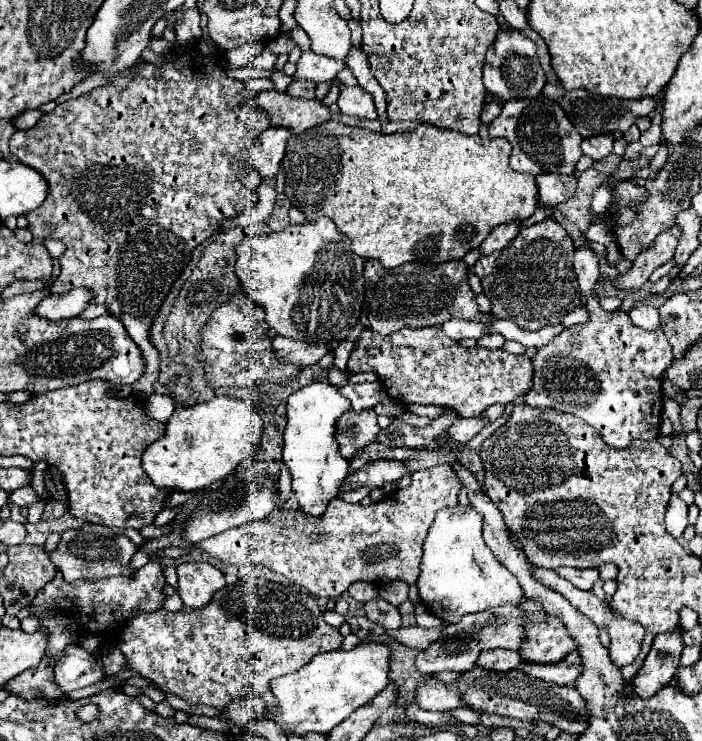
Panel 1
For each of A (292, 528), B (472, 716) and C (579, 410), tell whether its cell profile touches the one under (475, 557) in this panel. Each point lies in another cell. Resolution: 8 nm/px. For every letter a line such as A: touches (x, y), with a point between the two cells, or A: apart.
A: touches (426, 535)
B: apart
C: apart

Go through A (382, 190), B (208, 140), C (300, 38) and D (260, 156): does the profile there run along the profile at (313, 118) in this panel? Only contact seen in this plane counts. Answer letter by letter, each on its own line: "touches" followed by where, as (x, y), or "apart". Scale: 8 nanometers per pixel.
A: touches (316, 125)
B: touches (262, 109)
C: apart
D: touches (282, 125)

